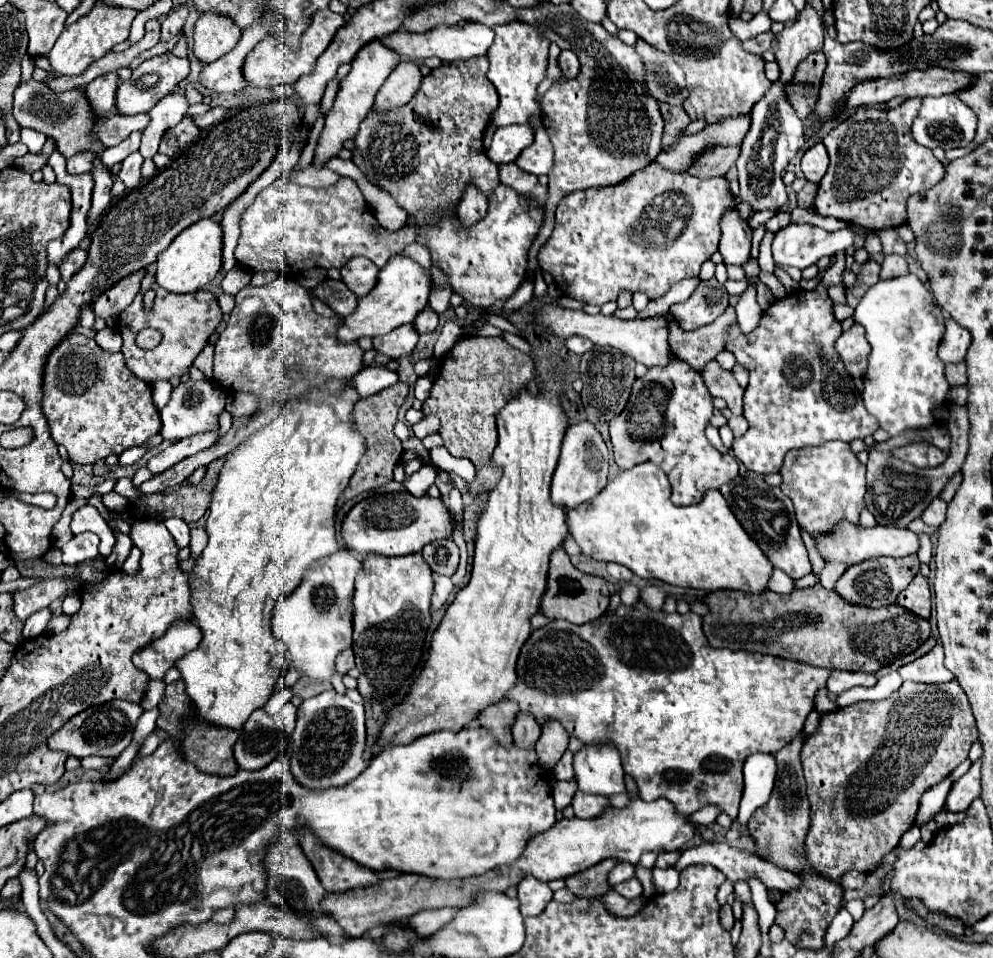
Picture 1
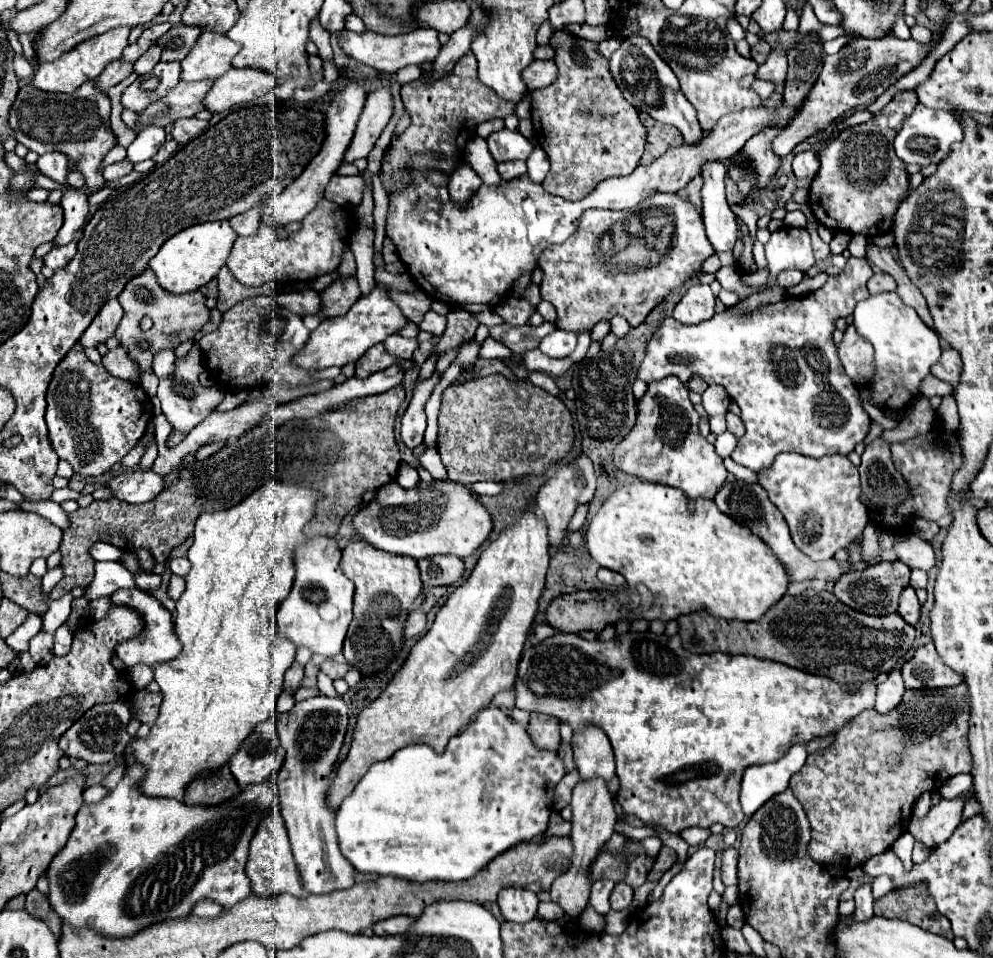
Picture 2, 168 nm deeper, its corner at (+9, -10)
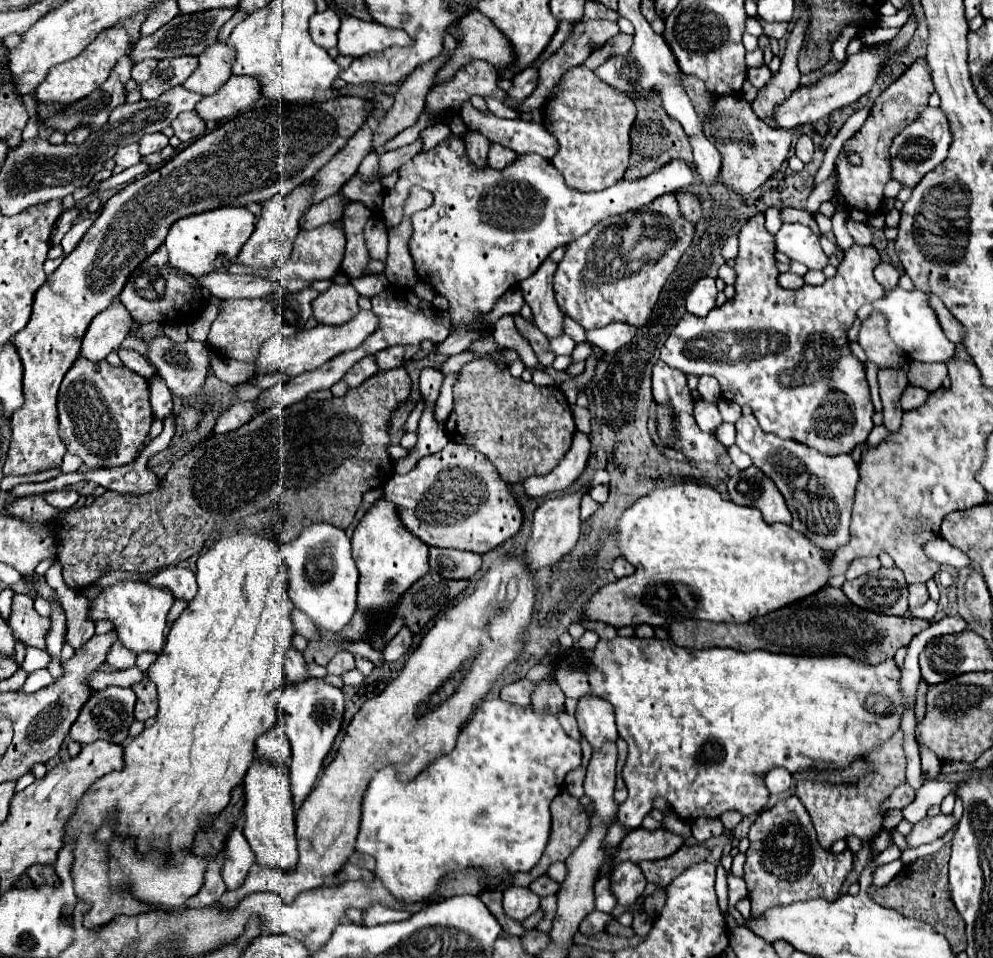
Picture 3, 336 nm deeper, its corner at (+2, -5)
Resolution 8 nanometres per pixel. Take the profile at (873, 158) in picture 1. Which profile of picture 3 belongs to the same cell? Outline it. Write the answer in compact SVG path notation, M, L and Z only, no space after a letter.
M919 58L887 90L883 90L879 94L879 98L875 100L863 128L847 142L849 148L859 152L863 164L861 166L849 166L849 164L841 162L837 166L837 176L839 176L837 196L847 208L859 208L867 214L881 212L881 208L883 208L883 186L891 180L891 166L887 166L887 146L891 146L893 138L905 126L909 126L917 118L917 114L921 114L927 108L927 100L933 92L935 92L935 88L933 88L931 70L927 66L927 60Z

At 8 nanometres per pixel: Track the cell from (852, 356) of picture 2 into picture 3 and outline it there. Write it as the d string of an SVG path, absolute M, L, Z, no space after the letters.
M873 312L871 318L861 324L859 344L863 346L869 362L875 362L879 368L901 368L907 360L905 352L891 340L887 318L883 318L881 312Z

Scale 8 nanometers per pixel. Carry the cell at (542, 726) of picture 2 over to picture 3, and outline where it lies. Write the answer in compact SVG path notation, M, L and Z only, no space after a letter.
M539 680L535 684L535 690L531 694L531 704L537 712L551 710L553 714L559 714L563 710L563 702L565 702L565 694L555 682Z

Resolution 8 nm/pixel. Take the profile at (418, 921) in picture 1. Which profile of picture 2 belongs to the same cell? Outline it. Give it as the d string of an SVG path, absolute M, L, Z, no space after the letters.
M392 917L392 919L384 919L384 923L376 923L374 933L380 937L390 937L390 935L404 935L412 925L416 923L414 917Z

